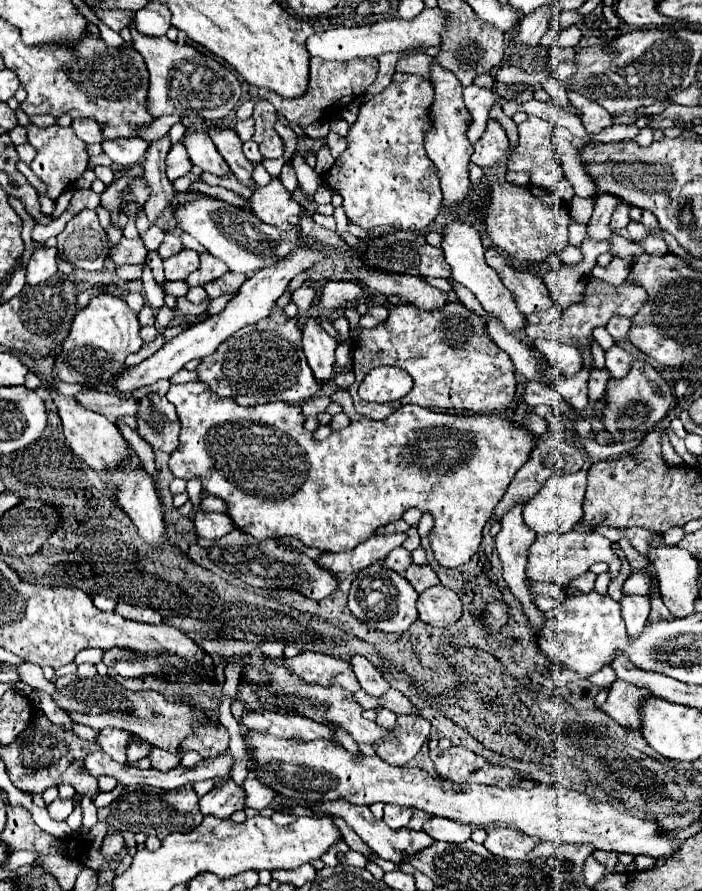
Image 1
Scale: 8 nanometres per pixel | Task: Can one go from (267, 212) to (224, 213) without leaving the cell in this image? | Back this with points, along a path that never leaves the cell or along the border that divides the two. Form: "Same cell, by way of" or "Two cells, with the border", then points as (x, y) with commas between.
Two cells, with the border (248, 208), (262, 222), (273, 224), (273, 227), (283, 231), (291, 230)

